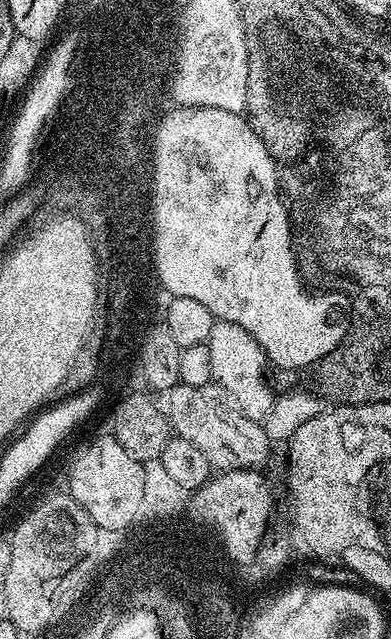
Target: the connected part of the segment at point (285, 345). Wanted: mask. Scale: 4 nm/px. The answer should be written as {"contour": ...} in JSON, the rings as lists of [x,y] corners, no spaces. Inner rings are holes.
{"contour":[[[183,106],[181,108],[174,108],[171,114],[166,114],[157,123],[155,133],[158,135],[158,143],[156,144],[156,164],[154,165],[154,179],[156,180],[156,252],[158,253],[158,264],[159,268],[158,281],[162,290],[165,291],[167,295],[179,298],[180,296],[188,296],[192,300],[196,300],[200,304],[204,304],[208,308],[208,312],[212,312],[212,316],[215,320],[219,322],[231,322],[232,324],[240,324],[240,328],[244,328],[244,332],[248,332],[253,338],[260,343],[262,349],[266,352],[266,361],[271,367],[279,366],[282,370],[302,370],[305,366],[313,367],[315,364],[319,363],[322,358],[328,356],[334,348],[341,344],[342,339],[348,334],[350,330],[350,319],[351,315],[348,311],[351,309],[351,299],[342,294],[332,294],[326,300],[319,300],[319,302],[314,302],[310,300],[308,303],[303,303],[302,299],[297,297],[298,295],[298,278],[292,277],[292,263],[290,262],[290,249],[288,239],[284,237],[284,224],[280,217],[279,212],[277,213],[272,207],[272,199],[270,197],[270,182],[274,173],[274,166],[269,165],[269,159],[267,157],[266,144],[267,139],[261,138],[257,134],[255,127],[247,121],[245,117],[236,112],[224,112],[224,108],[204,108],[203,106]]]}

